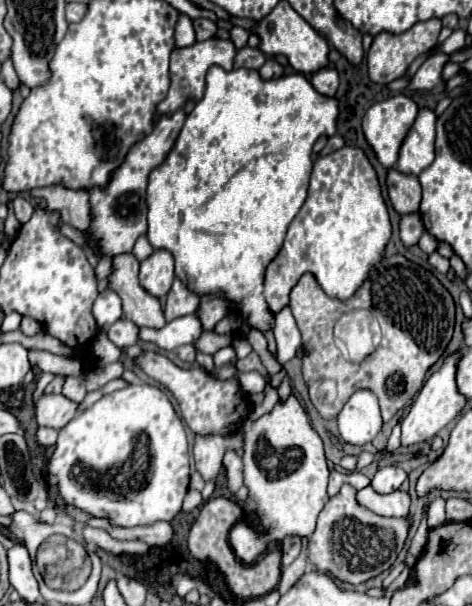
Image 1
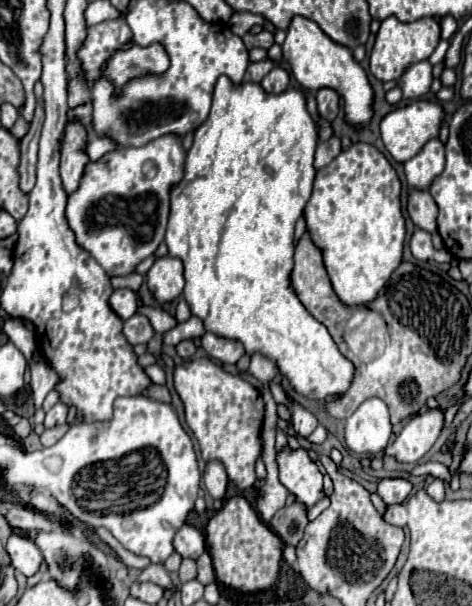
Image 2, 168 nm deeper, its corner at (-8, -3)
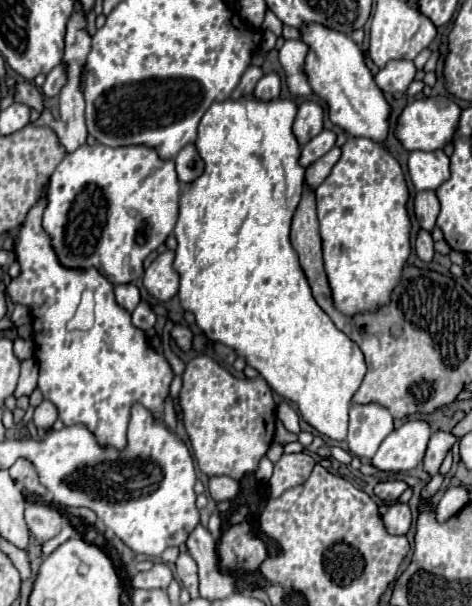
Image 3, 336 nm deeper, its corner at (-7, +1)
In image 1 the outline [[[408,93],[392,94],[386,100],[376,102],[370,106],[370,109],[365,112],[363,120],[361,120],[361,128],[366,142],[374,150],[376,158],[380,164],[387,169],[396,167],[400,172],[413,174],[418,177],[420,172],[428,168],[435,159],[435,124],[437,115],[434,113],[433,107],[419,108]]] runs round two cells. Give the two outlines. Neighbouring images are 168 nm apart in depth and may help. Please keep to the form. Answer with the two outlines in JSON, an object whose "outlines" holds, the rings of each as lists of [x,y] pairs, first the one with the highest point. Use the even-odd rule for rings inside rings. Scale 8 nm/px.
{"outlines":[[[[408,93],[392,94],[386,100],[376,102],[365,112],[361,120],[361,128],[366,142],[374,150],[380,164],[387,169],[393,168],[398,160],[400,146],[412,124],[416,121],[419,106]]],[[[433,107],[419,108],[416,121],[400,146],[396,169],[418,177],[435,159],[435,124]]]]}

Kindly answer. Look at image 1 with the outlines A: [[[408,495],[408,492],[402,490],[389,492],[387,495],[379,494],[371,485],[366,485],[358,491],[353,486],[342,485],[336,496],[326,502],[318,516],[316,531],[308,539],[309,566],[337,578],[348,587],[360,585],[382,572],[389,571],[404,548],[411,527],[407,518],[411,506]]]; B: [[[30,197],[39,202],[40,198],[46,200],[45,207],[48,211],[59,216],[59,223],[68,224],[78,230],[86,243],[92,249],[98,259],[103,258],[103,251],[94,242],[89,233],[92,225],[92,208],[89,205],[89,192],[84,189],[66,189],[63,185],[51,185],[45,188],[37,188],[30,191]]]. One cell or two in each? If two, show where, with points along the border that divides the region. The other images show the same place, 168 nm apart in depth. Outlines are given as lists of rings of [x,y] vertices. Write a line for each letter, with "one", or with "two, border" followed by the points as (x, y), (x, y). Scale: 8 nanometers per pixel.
A: two, border (357, 491), (355, 494), (356, 500), (376, 513), (382, 516), (406, 517)
B: one

